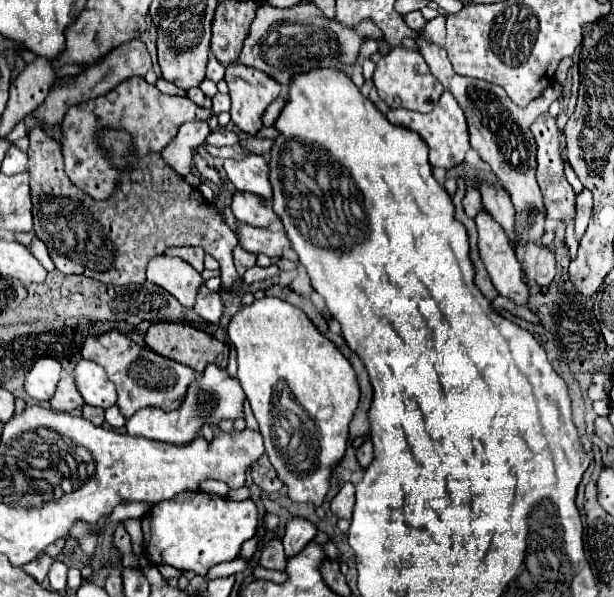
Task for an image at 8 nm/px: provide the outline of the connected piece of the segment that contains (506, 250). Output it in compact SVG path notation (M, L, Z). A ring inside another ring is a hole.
M488 211L476 215L478 225L478 251L480 259L490 273L490 279L500 295L514 299L518 305L524 305L528 299L528 285L524 283L520 263L514 255L508 235L504 229L488 217Z

